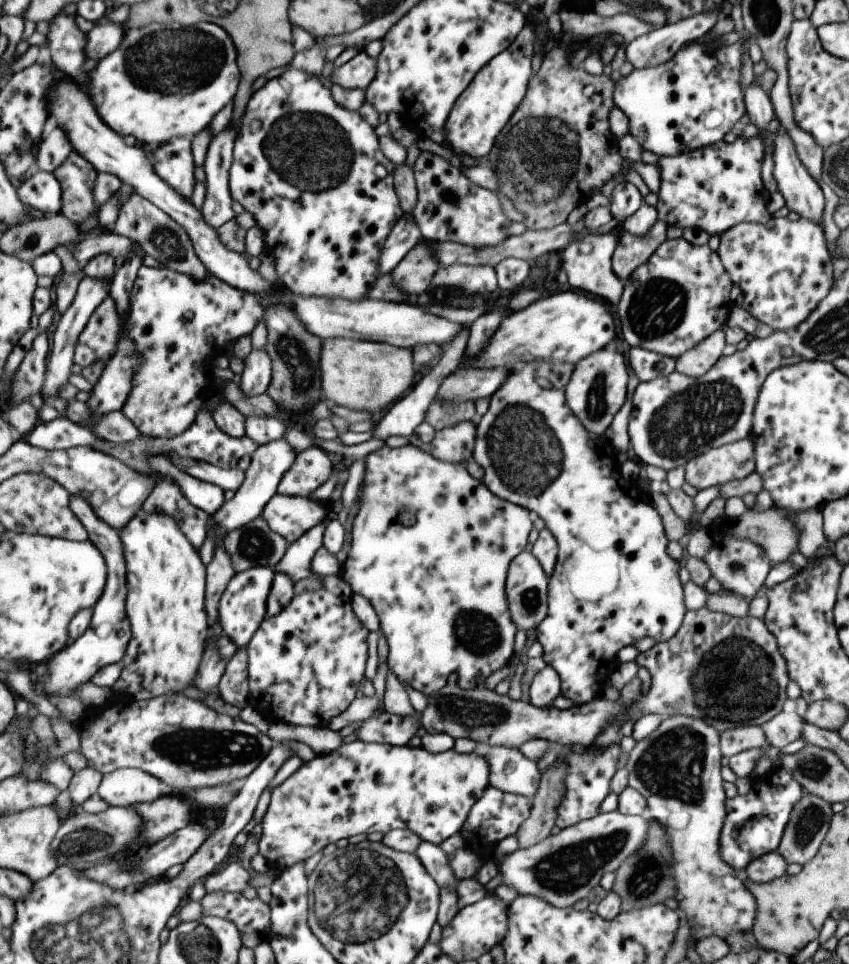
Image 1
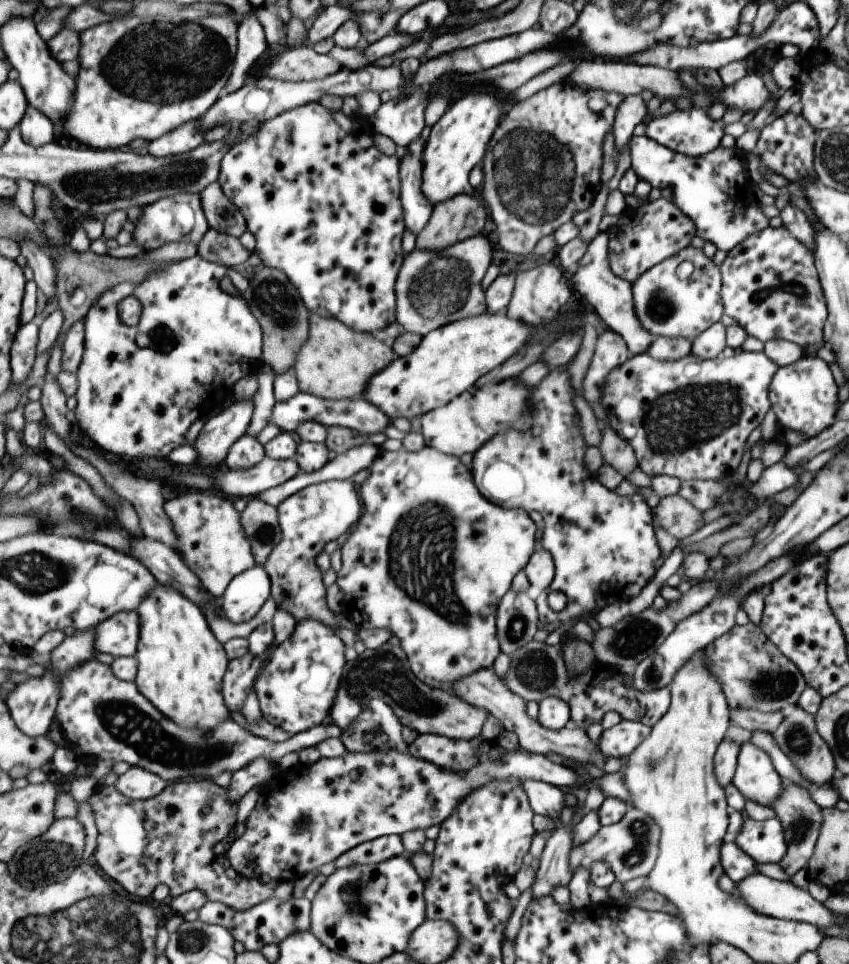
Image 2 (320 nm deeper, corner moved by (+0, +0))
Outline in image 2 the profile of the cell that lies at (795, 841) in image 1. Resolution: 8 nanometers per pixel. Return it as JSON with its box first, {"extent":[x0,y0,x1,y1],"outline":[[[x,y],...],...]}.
{"extent":[769,783,821,877],"outline":[[[783,783],[784,789],[778,799],[775,799],[769,806],[783,822],[783,836],[786,844],[785,854],[781,857],[778,865],[781,870],[791,877],[800,868],[805,868],[819,834],[821,824],[821,808],[818,807],[811,798],[807,789],[794,785],[793,783]]]}

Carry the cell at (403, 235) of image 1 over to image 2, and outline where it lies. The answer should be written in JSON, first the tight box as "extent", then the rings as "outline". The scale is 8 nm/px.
{"extent":[400,134,435,236],"outline":[[[421,134],[407,147],[408,153],[400,159],[401,200],[406,230],[417,236],[431,220],[435,206],[422,189],[425,147],[426,138]]]}

